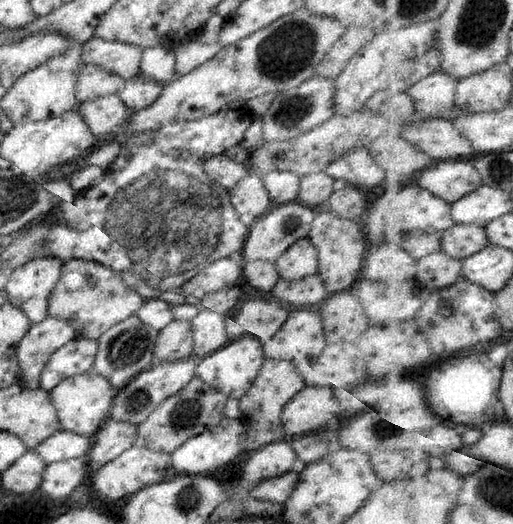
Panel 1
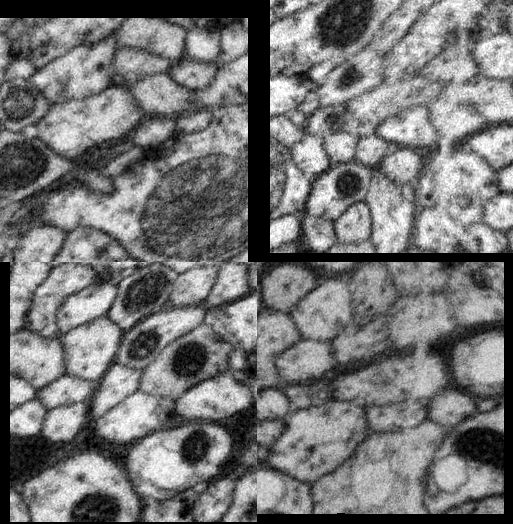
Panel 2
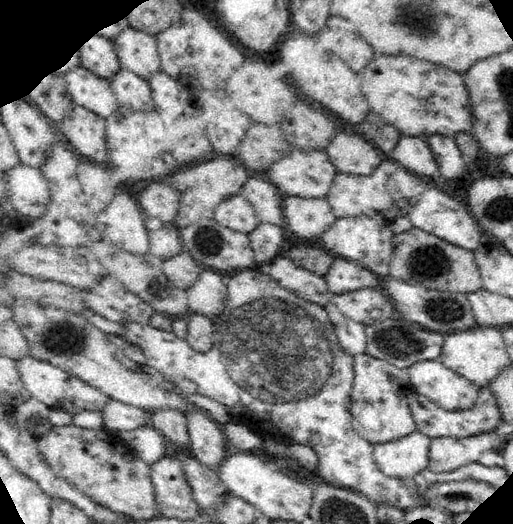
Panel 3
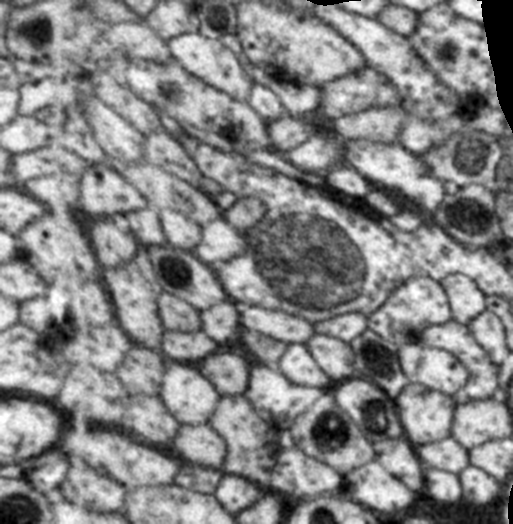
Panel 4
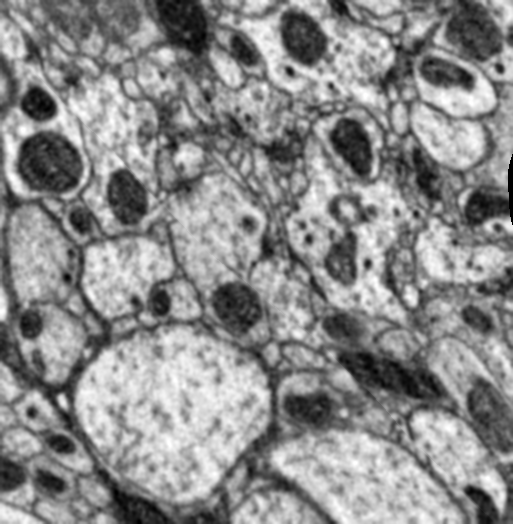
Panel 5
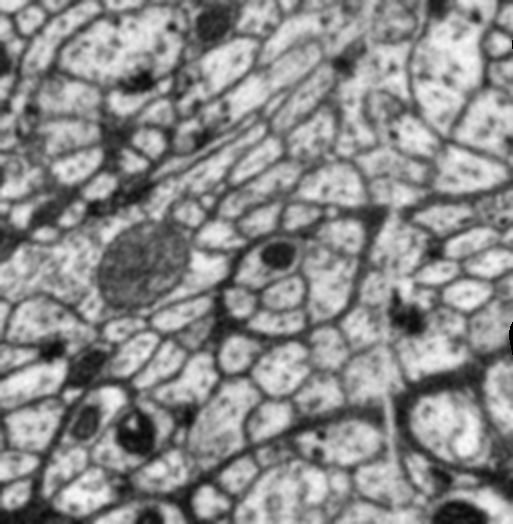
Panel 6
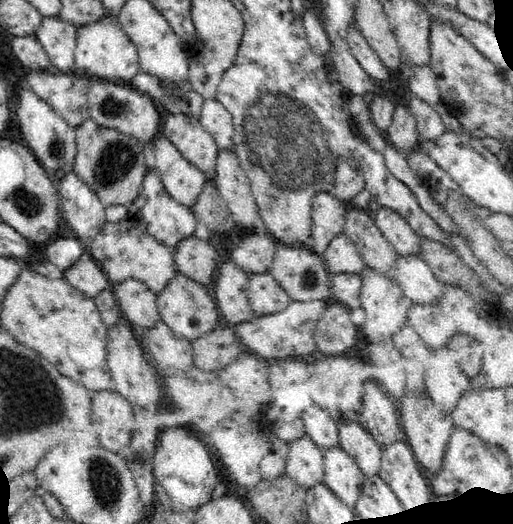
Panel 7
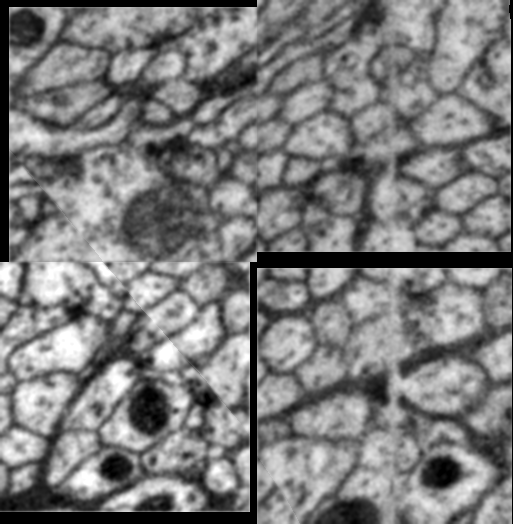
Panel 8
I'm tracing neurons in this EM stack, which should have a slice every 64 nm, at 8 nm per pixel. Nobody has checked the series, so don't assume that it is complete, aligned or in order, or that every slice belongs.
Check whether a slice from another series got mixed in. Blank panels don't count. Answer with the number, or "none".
5

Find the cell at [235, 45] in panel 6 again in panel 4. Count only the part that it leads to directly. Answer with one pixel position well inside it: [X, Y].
[212, 62]

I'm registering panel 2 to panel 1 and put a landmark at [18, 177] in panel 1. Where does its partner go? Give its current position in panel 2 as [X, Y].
[29, 140]

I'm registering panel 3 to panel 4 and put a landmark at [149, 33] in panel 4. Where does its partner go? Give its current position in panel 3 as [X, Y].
[5, 353]

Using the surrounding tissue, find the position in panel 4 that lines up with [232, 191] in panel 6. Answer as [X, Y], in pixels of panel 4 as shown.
[203, 192]

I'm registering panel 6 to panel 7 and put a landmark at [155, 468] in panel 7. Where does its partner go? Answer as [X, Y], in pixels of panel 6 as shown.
[444, 460]

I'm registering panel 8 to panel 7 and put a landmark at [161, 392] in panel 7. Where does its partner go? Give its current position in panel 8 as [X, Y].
[365, 388]

